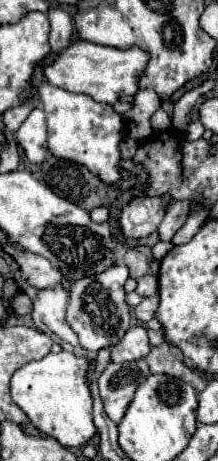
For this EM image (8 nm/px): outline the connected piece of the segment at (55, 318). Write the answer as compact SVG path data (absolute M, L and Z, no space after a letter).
M63 287L41 289L37 299L33 301L35 327L41 329L45 335L49 335L65 351L71 351L73 355L87 359L91 363L91 367L93 367L97 363L97 353L83 349L79 345L77 333L65 321L67 301L69 301L69 295L67 295L67 291Z

